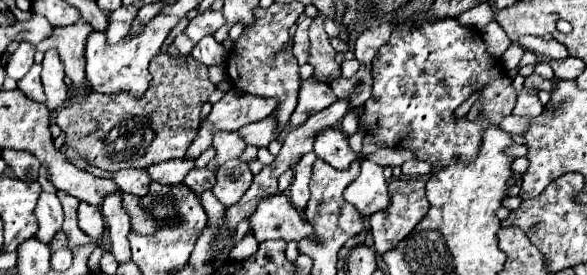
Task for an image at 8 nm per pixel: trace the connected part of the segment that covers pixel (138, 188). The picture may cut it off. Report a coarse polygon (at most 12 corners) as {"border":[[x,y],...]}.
{"border":[[70,159],[87,172],[115,181],[121,192],[145,196],[149,190],[147,168],[115,172],[91,166],[82,159]]}

